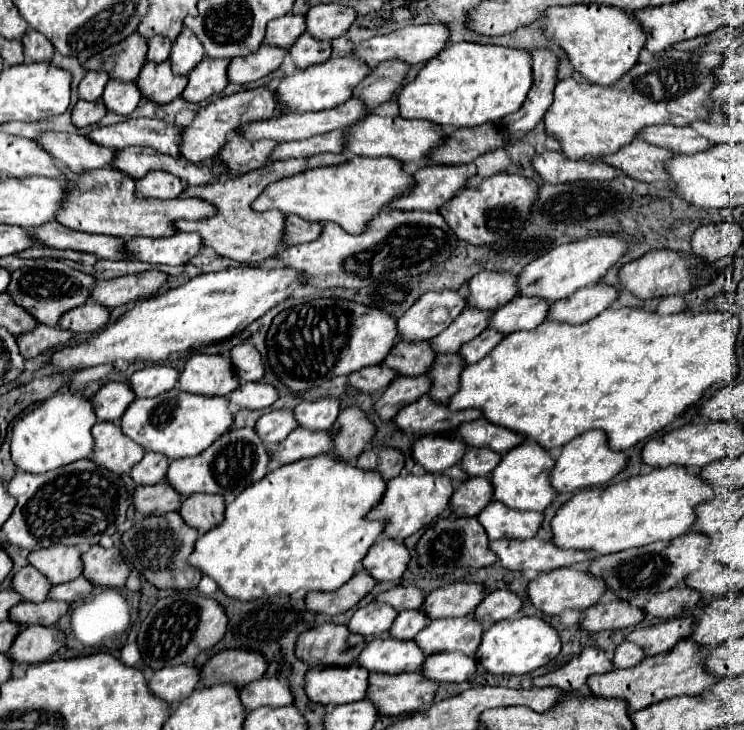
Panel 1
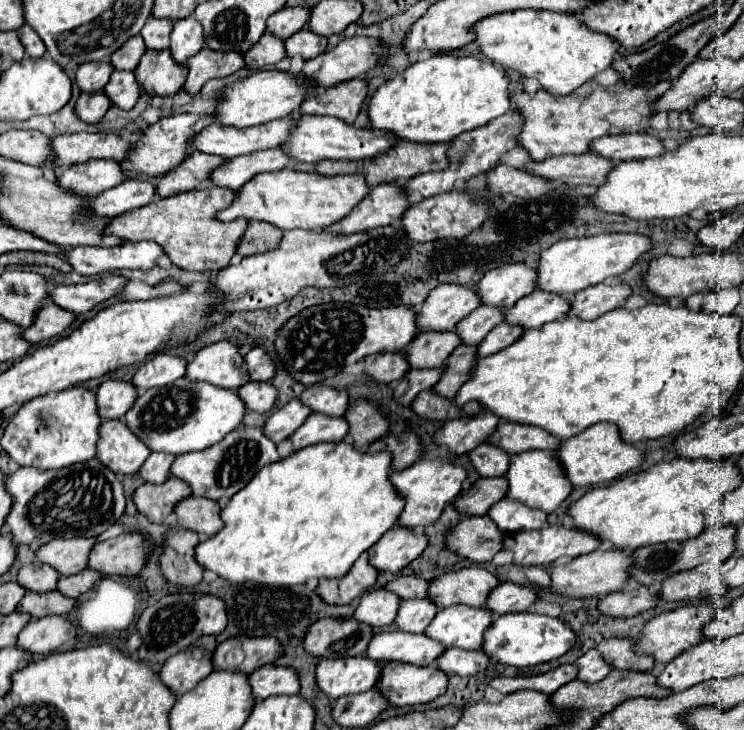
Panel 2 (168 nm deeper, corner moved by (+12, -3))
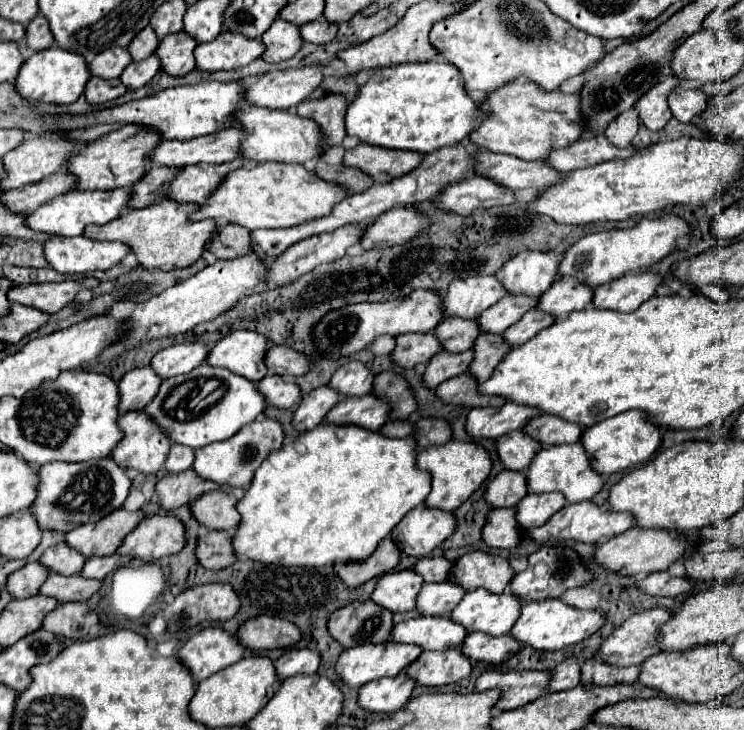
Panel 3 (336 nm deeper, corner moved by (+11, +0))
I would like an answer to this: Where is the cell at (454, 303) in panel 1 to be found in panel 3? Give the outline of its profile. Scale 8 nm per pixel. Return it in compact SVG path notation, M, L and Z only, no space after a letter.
M495 275L459 279L449 285L445 295L441 295L443 315L461 317L461 319L477 319L481 311L497 303L503 295L505 295L505 289Z

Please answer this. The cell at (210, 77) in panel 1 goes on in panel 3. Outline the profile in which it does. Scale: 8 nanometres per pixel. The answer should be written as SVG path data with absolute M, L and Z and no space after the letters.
M221 33L215 41L199 43L195 47L195 59L199 71L219 71L245 67L257 57L261 57L261 41L249 41L247 37L237 37L237 33Z

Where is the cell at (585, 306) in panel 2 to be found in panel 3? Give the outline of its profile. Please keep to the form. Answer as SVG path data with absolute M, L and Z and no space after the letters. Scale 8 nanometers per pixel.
M629 273L617 281L593 289L595 309L635 311L643 301L651 299L661 277L655 273Z

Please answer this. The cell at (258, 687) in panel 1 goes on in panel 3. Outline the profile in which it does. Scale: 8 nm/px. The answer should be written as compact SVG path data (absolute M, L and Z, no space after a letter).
M287 649L275 661L275 673L283 681L295 675L313 675L317 667L319 667L319 657L311 649Z

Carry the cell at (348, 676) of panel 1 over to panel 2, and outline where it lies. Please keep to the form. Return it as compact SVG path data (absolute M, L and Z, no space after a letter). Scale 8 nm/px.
M352 656L348 660L320 660L316 668L316 682L332 700L348 694L366 692L376 686L384 664L368 660L366 656Z

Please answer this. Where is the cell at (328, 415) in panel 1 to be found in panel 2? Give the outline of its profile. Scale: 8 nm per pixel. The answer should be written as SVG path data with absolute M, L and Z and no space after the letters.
M314 384L306 388L300 400L312 408L312 412L322 412L326 416L342 416L350 404L350 396L342 388L332 388L324 384Z

